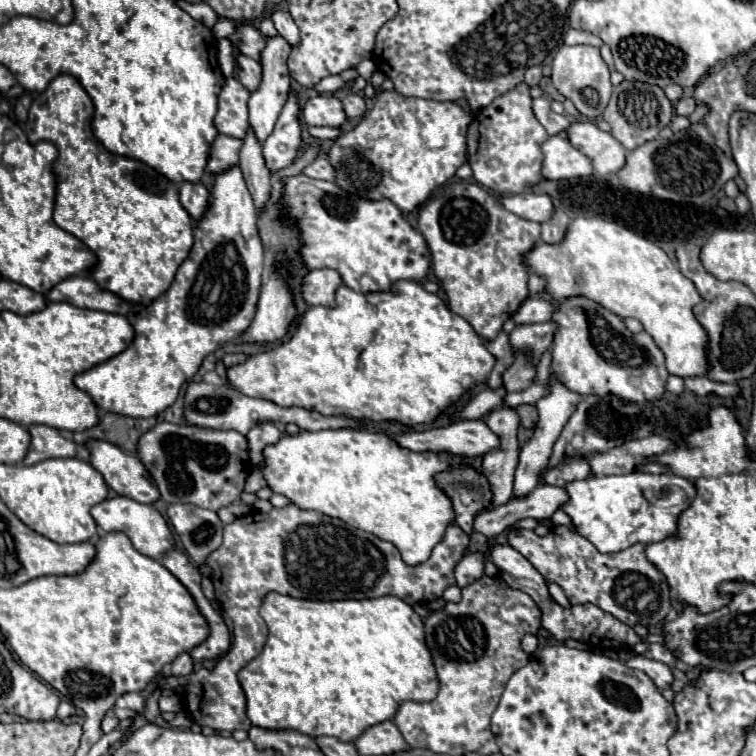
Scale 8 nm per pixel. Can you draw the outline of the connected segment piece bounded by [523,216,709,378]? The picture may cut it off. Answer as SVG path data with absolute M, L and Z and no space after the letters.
M579 216L571 220L559 244L547 244L541 240L539 244L535 244L535 248L523 254L523 264L529 268L531 274L545 278L545 292L551 294L555 300L563 300L569 296L587 296L621 318L639 320L645 332L649 332L655 344L663 350L669 374L685 378L685 376L705 376L705 372L709 370L705 358L707 334L691 312L691 308L701 302L701 296L695 284L679 272L679 268L669 260L669 256L663 252L658 242L651 242L639 236L634 229L623 226L621 222L608 216L603 218Z

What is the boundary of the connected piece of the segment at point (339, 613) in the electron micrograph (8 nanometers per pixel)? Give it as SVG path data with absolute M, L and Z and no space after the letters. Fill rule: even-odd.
M269 592L263 598L259 614L267 622L267 628L269 628L267 644L265 644L263 652L257 658L253 658L239 672L239 682L241 682L241 688L247 696L247 716L249 716L251 724L255 724L259 728L269 728L269 730L291 728L291 730L303 732L307 736L335 736L341 742L353 742L365 728L385 722L385 720L391 720L401 702L405 702L405 700L429 702L437 696L439 684L437 684L435 666L431 662L431 654L425 646L423 622L419 618L419 614L407 602L399 600L397 596L381 596L381 598L371 598L371 600L305 600L305 598L283 596L279 592Z

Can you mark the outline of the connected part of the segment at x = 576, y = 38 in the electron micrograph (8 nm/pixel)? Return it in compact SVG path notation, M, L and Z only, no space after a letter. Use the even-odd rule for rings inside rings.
M569 28L565 32L565 42L567 44L591 44L591 46L597 46L597 48L601 48L601 44L603 44L599 36L583 32L583 30L573 30L573 28Z

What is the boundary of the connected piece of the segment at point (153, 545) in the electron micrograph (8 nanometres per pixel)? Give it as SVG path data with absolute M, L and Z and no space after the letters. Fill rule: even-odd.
M115 496L115 498L107 498L101 504L93 506L91 516L97 522L97 526L101 526L105 532L119 530L119 532L127 534L131 544L135 546L135 550L141 552L143 556L159 558L161 554L165 554L167 550L173 548L173 536L171 536L171 530L169 530L165 518L149 504L135 502L135 500L127 498L127 496Z

